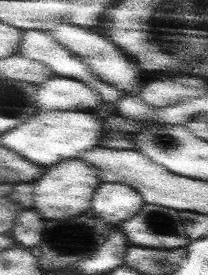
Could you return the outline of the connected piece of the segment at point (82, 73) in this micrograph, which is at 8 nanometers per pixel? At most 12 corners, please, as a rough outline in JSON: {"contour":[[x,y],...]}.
{"contour":[[26,29],[17,55],[89,84],[114,103],[125,90],[97,76],[51,32]]}

